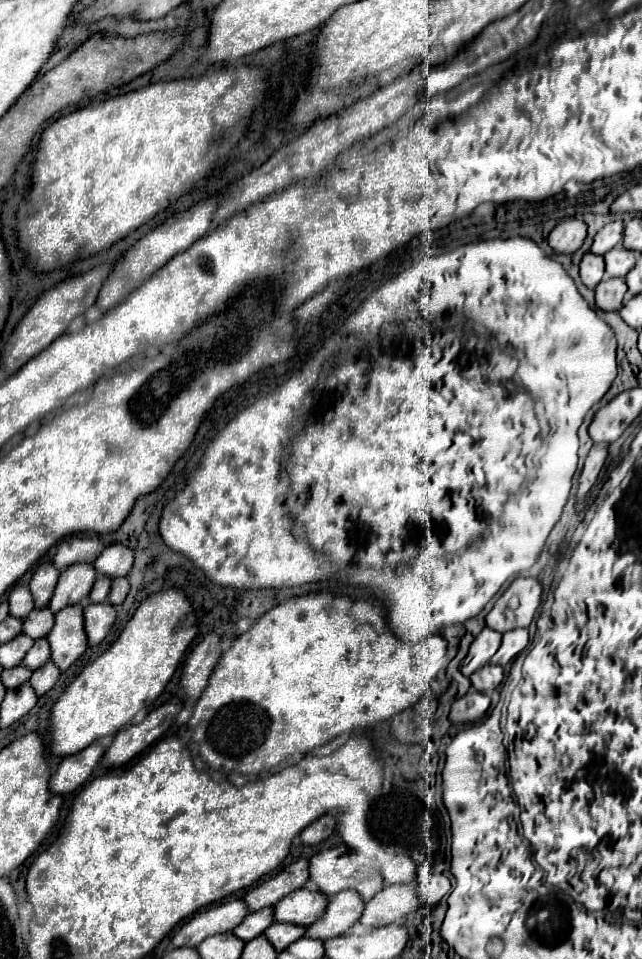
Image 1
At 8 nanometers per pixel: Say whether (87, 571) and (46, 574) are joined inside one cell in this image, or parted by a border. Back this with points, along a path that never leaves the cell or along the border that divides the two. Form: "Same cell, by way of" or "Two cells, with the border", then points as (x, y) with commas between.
Two cells, with the border (49, 606), (50, 601), (54, 596), (54, 591), (56, 590), (60, 578), (61, 570)

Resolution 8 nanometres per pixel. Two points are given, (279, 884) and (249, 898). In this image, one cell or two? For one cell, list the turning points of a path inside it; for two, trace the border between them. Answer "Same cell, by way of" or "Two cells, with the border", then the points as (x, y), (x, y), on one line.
Same cell, by way of (265, 891)

